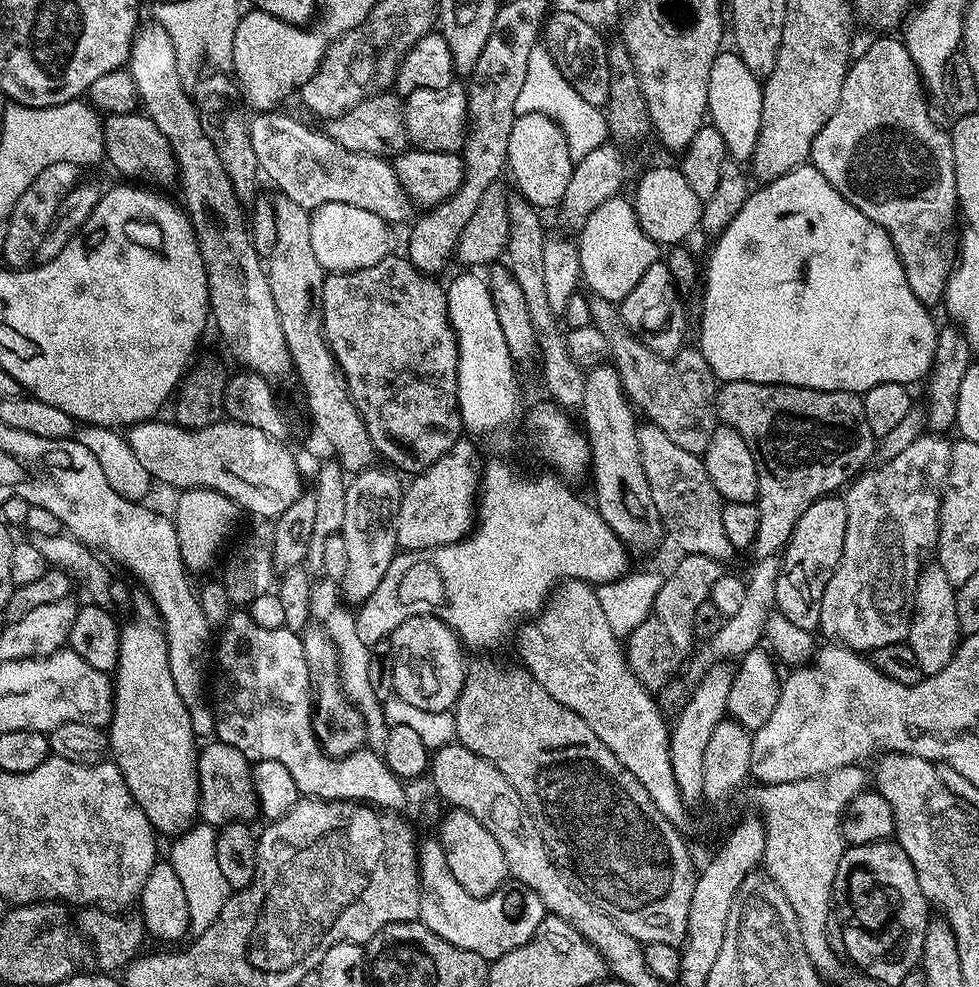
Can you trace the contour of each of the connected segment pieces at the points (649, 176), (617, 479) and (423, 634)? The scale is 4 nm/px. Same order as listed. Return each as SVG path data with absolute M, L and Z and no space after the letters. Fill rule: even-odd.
M676 166L652 168L649 172L642 173L636 184L634 207L642 231L661 246L683 245L688 234L700 228L702 201L698 194L694 194L694 190L690 190L690 182L686 182Z
M599 366L587 373L582 408L588 411L582 428L588 437L588 447L592 449L590 476L596 479L596 511L633 553L658 547L660 536L662 540L665 535L664 523L660 521L658 506L654 506L654 494L650 494L650 482L646 482L646 470L642 470L636 437L638 416L630 407L615 367Z
M433 616L406 618L390 637L393 648L395 695L401 696L418 710L447 712L455 705L464 685L465 649L453 629Z

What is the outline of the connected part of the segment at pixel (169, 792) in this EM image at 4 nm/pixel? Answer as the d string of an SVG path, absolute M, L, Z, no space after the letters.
M139 594L132 600L132 620L123 621L120 630L120 653L114 673L114 691L112 694L112 722L106 729L111 755L119 768L130 794L146 814L157 833L165 832L168 838L175 838L197 823L200 811L200 783L196 758L198 738L192 732L190 714L186 702L174 686L170 670L170 658L164 633L164 621L156 609L151 596Z

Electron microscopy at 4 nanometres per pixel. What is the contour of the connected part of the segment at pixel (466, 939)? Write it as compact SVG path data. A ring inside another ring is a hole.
M439 839L419 841L418 863L419 923L456 948L477 952L483 960L491 962L502 958L502 954L510 954L510 950L518 950L518 946L526 946L526 942L534 938L538 926L544 921L546 911L542 898L530 888L508 886L489 896L466 894L466 890L458 886L458 878L450 874L450 866L446 866L446 854Z

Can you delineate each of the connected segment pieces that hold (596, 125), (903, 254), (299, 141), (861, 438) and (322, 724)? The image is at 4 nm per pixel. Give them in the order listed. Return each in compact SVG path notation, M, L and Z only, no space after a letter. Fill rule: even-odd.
M537 46L530 54L530 62L526 66L526 82L522 82L522 94L518 94L518 102L514 102L514 110L517 116L525 116L531 112L549 116L563 130L567 149L570 150L574 162L581 160L609 139L608 123L603 111L590 106L580 97L578 90L574 90L574 86L570 86L570 82L562 78L548 49L543 46Z
M884 34L860 57L848 65L846 82L842 82L842 98L830 114L826 126L818 132L812 143L811 167L814 167L870 222L882 226L892 237L896 252L906 270L906 280L914 298L929 306L939 305L944 298L948 277L954 267L953 257L948 257L944 243L952 232L952 223L958 220L956 203L956 179L954 178L954 150L952 138L936 125L928 100L924 97L926 85L920 78L920 71L910 58L903 39Z
M280 111L256 112L252 122L249 121L247 129L259 171L272 180L281 195L311 212L323 205L342 204L354 206L355 209L369 210L370 213L378 214L384 221L393 225L409 218L411 212L414 211L414 206L396 176L395 167L387 159L354 154L353 151L346 150L345 147L334 142L327 133L316 132Z
M730 380L719 385L716 415L720 424L728 424L738 430L742 438L746 438L746 446L750 446L754 454L758 470L758 494L754 503L760 510L760 526L750 552L757 561L783 553L800 515L815 500L839 493L861 475L869 467L878 443L878 438L866 422L863 399L855 392L823 392L789 384Z
M309 626L302 633L304 641L304 657L308 667L308 677L312 679L312 691L314 693L314 711L312 713L312 729L320 748L327 756L339 758L349 756L351 752L357 752L365 747L366 737L364 734L364 719L362 714L354 707L352 701L344 695L344 687L340 684L340 656L328 631L323 627Z

